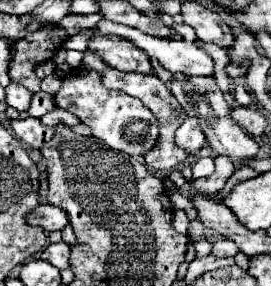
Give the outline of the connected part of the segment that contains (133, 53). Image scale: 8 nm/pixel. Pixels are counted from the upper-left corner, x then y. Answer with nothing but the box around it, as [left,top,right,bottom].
[88,35,154,73]

